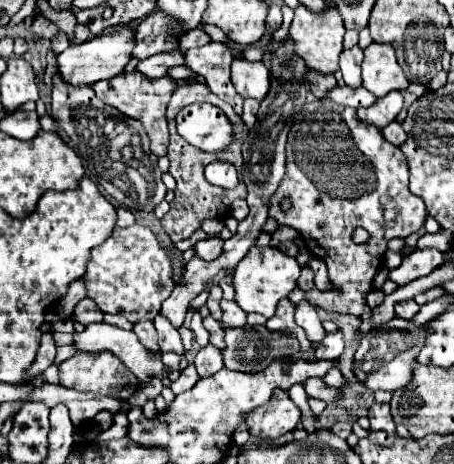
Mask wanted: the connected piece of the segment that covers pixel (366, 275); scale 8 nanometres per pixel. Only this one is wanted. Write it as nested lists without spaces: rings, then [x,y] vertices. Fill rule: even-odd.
[[[316,100],[316,114],[308,110],[300,110],[294,118],[292,130],[288,134],[288,166],[286,166],[286,176],[278,186],[278,192],[272,194],[268,210],[269,217],[276,218],[278,224],[292,226],[300,232],[304,242],[312,248],[308,248],[314,256],[322,258],[328,266],[328,276],[330,280],[340,288],[340,294],[332,292],[320,292],[316,290],[312,278],[312,272],[302,272],[298,278],[298,286],[304,288],[306,300],[312,302],[314,306],[320,306],[324,310],[332,312],[346,312],[346,314],[356,314],[360,316],[366,306],[366,296],[372,292],[372,278],[376,270],[384,262],[384,252],[388,240],[396,236],[410,236],[416,232],[426,218],[426,206],[422,198],[410,194],[408,190],[408,164],[402,150],[394,144],[390,144],[382,132],[376,126],[370,126],[368,122],[362,120],[352,120],[348,122],[344,118],[344,112],[334,110],[334,102],[328,100]],[[290,196],[292,208],[290,212],[280,212],[280,198]],[[356,228],[366,228],[370,232],[370,240],[366,244],[356,244],[352,240],[352,232]]]

